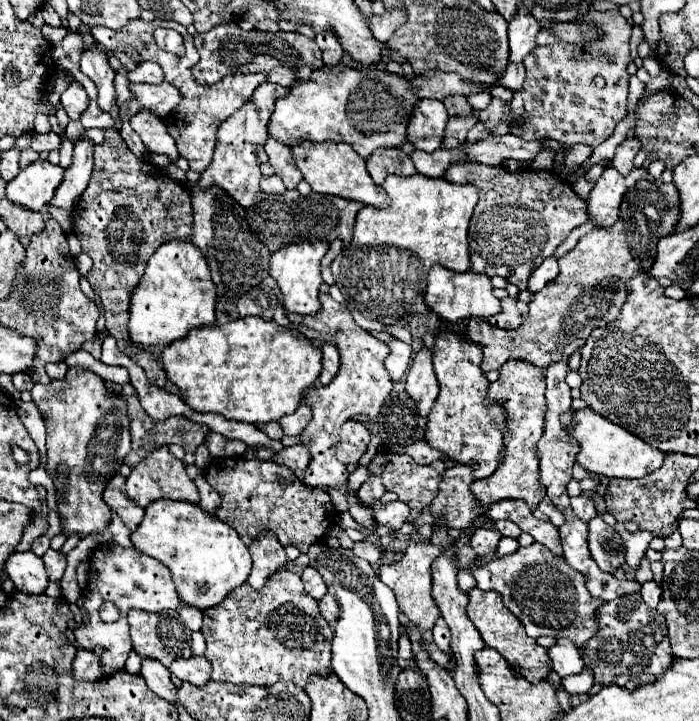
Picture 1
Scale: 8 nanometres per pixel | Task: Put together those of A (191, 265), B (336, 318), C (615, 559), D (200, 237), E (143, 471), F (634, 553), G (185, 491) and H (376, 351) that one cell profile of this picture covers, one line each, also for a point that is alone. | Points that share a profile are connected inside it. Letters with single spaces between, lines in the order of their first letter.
A
B H
C
D
E G
F

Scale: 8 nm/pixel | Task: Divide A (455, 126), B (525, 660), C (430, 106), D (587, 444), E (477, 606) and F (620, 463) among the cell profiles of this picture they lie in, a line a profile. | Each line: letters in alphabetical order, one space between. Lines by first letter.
A
B E
C
D F

